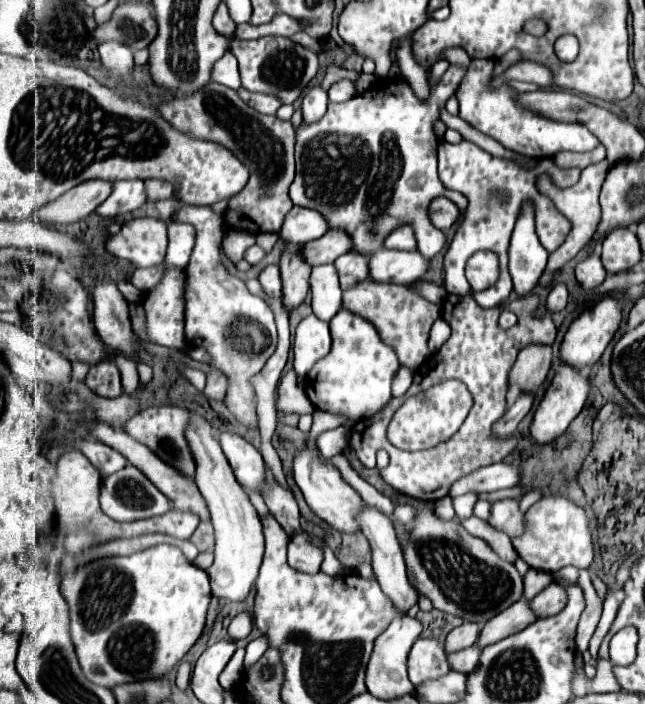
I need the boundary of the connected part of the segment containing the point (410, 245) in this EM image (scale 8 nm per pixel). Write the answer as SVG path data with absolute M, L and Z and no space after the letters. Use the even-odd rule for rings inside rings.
M400 224L396 230L392 230L386 240L386 248L390 250L414 250L416 248L416 236L414 228L410 224Z

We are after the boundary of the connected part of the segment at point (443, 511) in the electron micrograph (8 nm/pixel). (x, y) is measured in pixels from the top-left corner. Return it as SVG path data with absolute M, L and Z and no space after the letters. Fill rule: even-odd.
M444 496L442 500L438 500L438 514L440 518L454 518L454 510L452 510L452 498L450 496Z

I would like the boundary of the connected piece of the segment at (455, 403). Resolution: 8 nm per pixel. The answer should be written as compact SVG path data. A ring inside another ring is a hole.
M456 380L441 382L418 396L406 399L388 426L388 440L396 448L410 452L432 448L438 442L448 440L462 426L470 406L472 406L472 398L462 382Z

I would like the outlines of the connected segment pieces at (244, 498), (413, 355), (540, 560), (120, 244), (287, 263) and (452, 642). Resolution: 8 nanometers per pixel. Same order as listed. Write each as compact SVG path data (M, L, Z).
M194 412L192 418L196 418L196 422L192 422L192 430L188 430L188 442L192 442L192 454L196 454L196 464L198 464L196 486L208 504L210 522L216 532L214 564L208 568L212 594L216 598L226 598L228 602L238 604L248 598L258 578L258 570L264 556L262 524L248 494L234 478L234 472L228 466L228 460L224 458L218 440L214 438L214 428Z
M368 276L366 280L358 282L356 286L344 290L342 302L344 302L344 308L368 318L372 324L378 326L380 336L384 338L384 342L388 342L388 346L392 346L396 350L402 366L416 370L418 366L424 364L424 360L430 358L428 332L430 332L432 322L440 316L440 306L428 302L416 288L378 282Z
M544 496L532 504L524 514L524 534L512 538L512 546L530 568L550 574L566 566L587 569L594 560L592 528L586 510L562 496Z
M136 218L122 224L116 236L106 240L106 252L126 258L134 268L156 268L166 260L166 224L158 218Z
M288 246L280 258L280 274L284 282L284 304L286 308L296 308L308 294L312 266L302 256L302 246Z
M464 622L462 626L454 628L454 630L448 634L446 644L444 644L446 652L452 654L452 652L458 652L458 650L462 650L462 648L472 646L472 644L478 640L480 632L482 632L482 626L480 626L478 622Z

